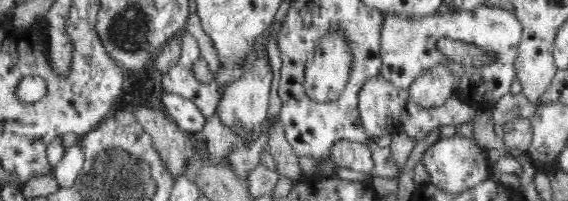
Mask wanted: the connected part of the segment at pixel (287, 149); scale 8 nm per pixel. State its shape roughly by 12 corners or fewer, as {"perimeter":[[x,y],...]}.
{"perimeter":[[283,122],[269,130],[268,152],[281,178],[296,180],[303,161],[285,139]]}

